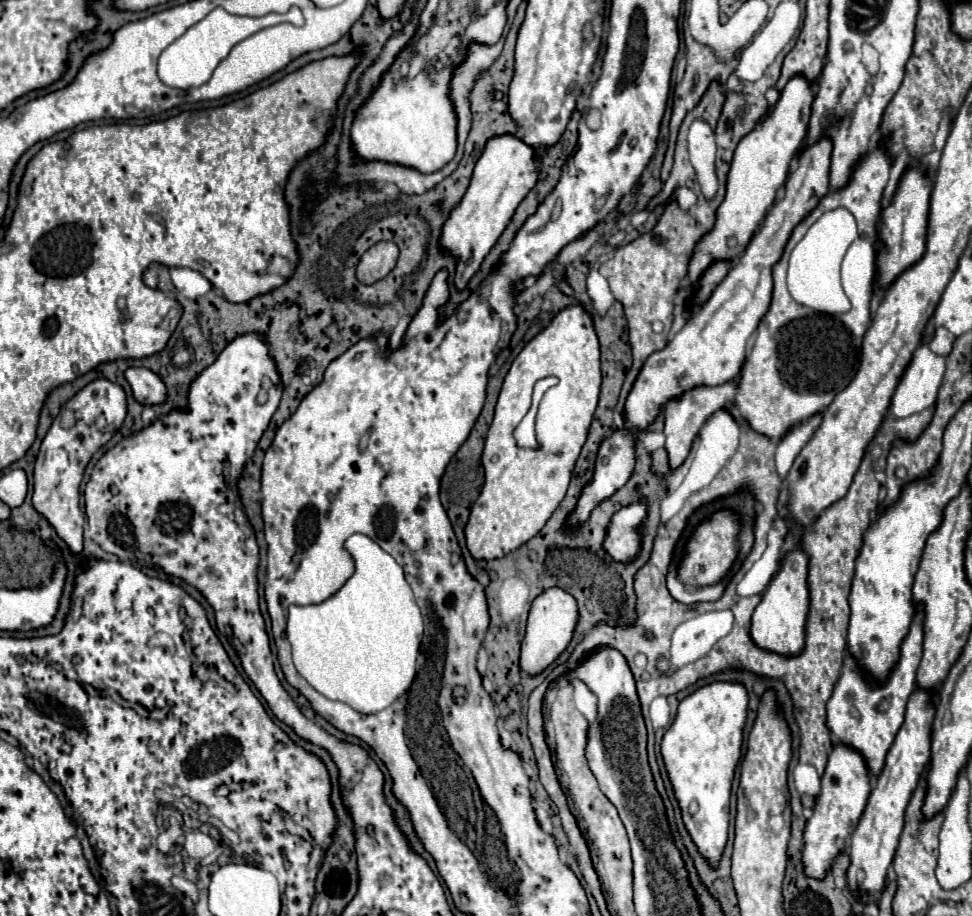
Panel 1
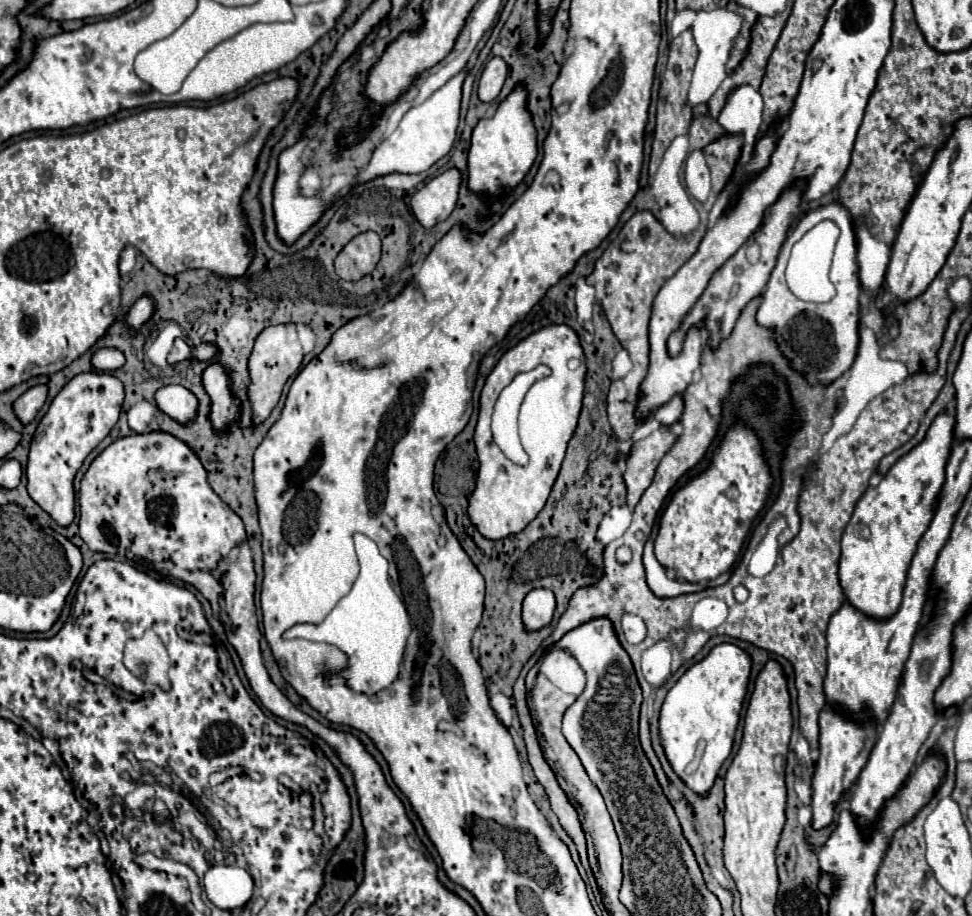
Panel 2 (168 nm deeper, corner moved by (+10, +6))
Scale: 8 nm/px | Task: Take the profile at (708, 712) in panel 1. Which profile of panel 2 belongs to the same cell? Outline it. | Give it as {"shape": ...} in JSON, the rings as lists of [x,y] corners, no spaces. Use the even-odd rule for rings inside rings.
{"shape":[[[718,644],[708,652],[706,658],[692,664],[680,676],[680,680],[670,688],[670,692],[666,694],[666,700],[662,704],[662,710],[660,710],[660,738],[662,738],[664,752],[666,752],[672,768],[674,768],[674,772],[694,792],[698,792],[702,796],[712,788],[722,762],[732,752],[732,742],[734,742],[734,734],[736,734],[736,728],[738,728],[740,710],[742,710],[744,698],[746,698],[746,692],[748,692],[750,670],[752,670],[752,660],[750,660],[748,652],[744,652],[736,644]],[[688,766],[698,766],[698,768],[694,772],[688,772]]]}

